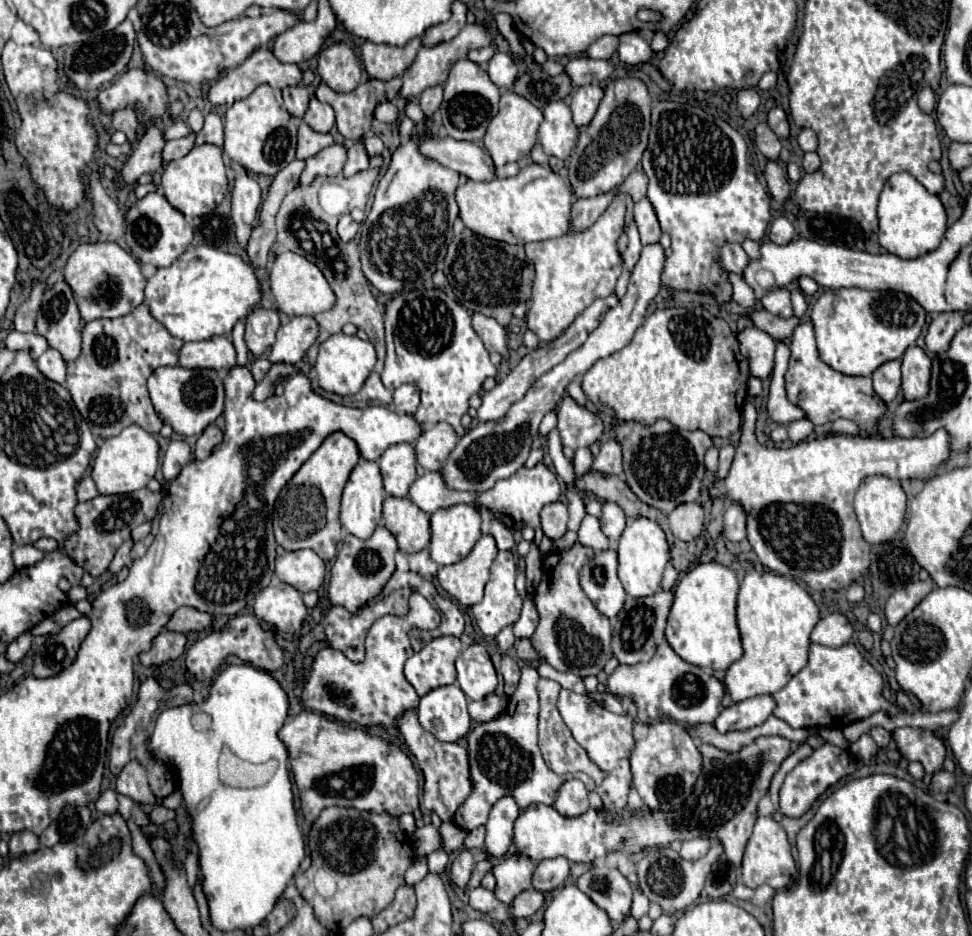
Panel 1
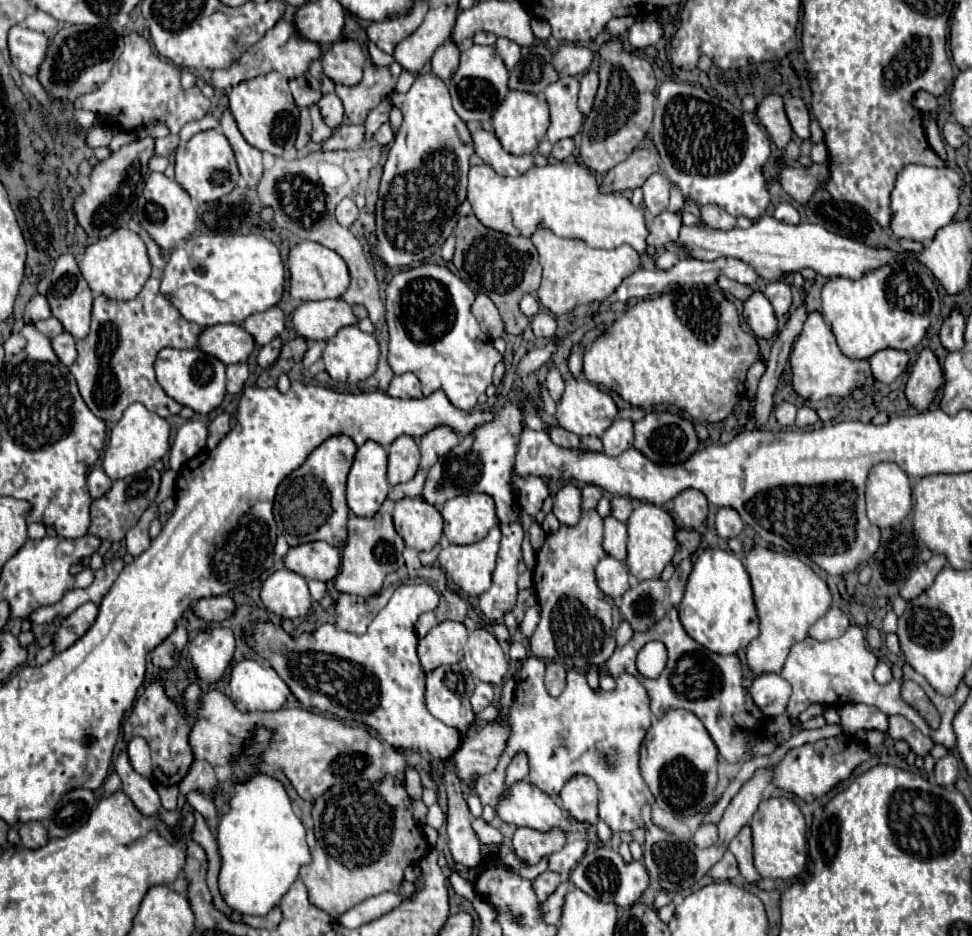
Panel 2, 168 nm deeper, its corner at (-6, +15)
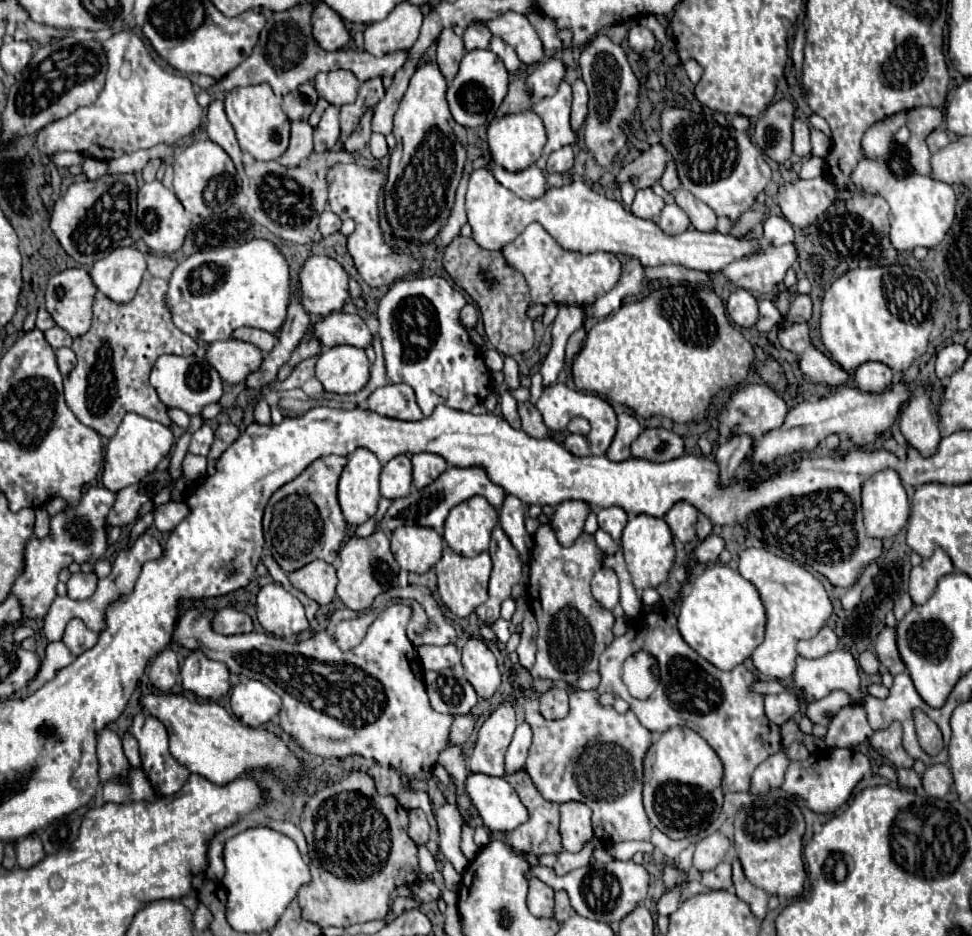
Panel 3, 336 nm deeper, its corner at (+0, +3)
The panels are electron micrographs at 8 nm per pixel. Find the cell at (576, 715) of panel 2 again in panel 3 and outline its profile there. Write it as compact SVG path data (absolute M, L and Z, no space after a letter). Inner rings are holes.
M521 689L515 695L515 705L523 715L523 721L531 725L533 743L527 757L527 773L537 791L551 803L581 801L593 809L593 831L603 843L621 841L649 841L651 821L641 803L643 785L643 757L651 745L651 731L645 729L633 711L617 713L613 707L601 707L595 691L573 691L569 695L569 715L565 719L549 721L539 713L539 697L533 689Z

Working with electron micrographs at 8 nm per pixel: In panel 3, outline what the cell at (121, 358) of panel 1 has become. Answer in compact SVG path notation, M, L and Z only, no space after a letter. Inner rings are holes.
M145 275L135 299L125 305L97 295L91 329L71 345L77 355L77 365L63 379L65 401L83 425L103 437L113 437L123 415L129 411L167 427L171 425L167 407L159 401L155 389L149 387L149 373L159 355L171 353L189 357L197 351L197 343L173 325L169 309L165 307L165 291L167 281Z

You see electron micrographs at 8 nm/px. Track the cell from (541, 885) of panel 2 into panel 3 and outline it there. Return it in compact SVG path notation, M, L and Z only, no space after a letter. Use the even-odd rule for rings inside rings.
M531 877L529 897L527 897L529 911L535 917L551 917L553 915L553 895L555 891L549 885L543 885L543 881L539 881L537 877Z

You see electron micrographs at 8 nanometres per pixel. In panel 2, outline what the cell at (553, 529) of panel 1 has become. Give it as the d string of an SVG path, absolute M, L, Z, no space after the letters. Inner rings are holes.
M571 483L561 487L553 499L553 513L563 525L577 525L581 517L581 491Z

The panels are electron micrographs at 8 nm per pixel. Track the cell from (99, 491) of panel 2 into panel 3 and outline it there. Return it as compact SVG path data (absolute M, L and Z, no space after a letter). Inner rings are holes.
M89 487L87 493L83 495L81 503L73 509L67 509L67 511L61 511L55 515L55 519L51 519L51 533L45 537L45 539L31 539L27 543L27 549L25 549L25 567L21 571L21 575L15 579L13 587L11 587L11 593L13 597L19 599L21 603L21 611L23 611L23 617L25 619L43 619L47 613L49 613L49 607L51 607L51 601L57 597L57 581L59 581L59 571L63 567L69 567L71 563L95 563L103 557L103 553L107 551L107 533L105 533L105 517L109 513L109 509L113 507L115 503L115 493L105 489L105 487Z

